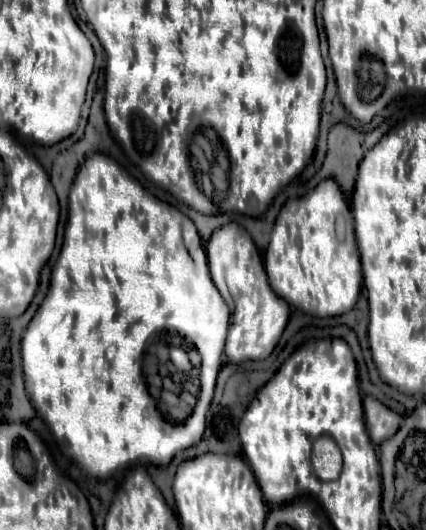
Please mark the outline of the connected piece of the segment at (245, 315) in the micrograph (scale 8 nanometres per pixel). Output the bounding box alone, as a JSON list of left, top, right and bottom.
[205,221,289,363]

